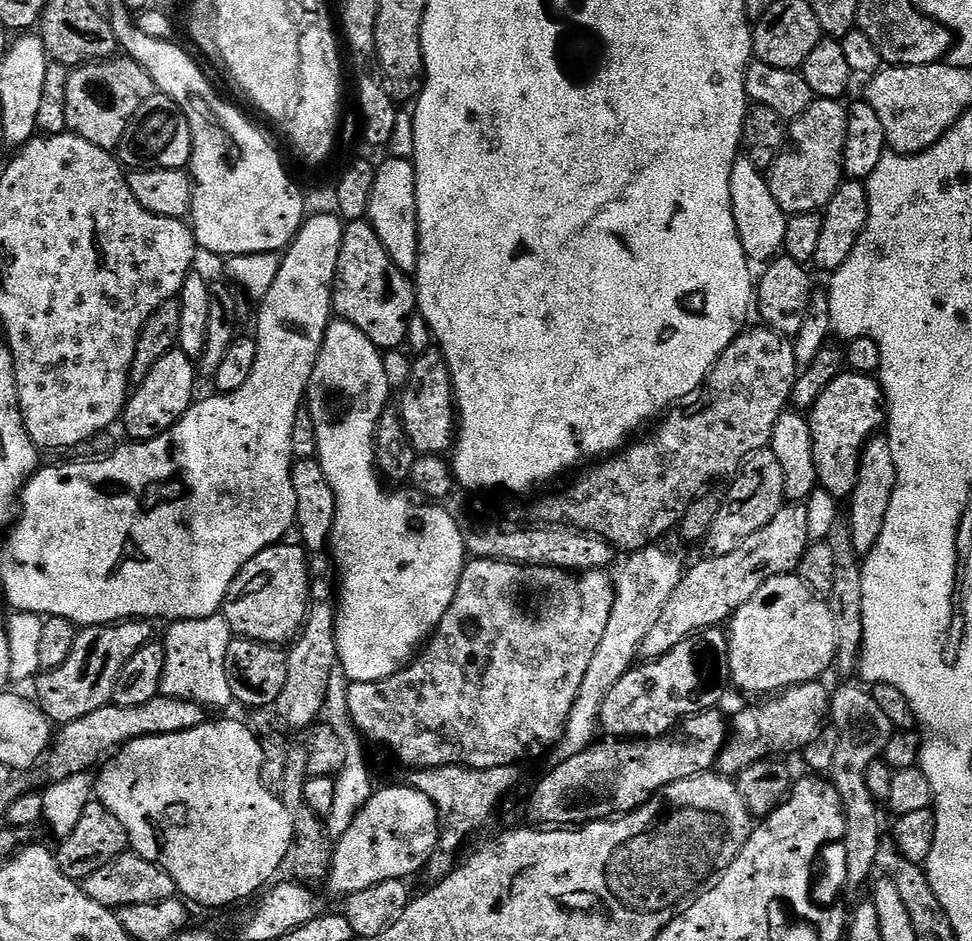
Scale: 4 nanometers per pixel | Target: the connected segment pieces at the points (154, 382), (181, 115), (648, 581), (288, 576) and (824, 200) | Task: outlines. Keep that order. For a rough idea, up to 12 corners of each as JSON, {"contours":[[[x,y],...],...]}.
{"contours":[[[172,348],[131,389],[132,442],[172,431],[197,399],[198,364]],[[153,94],[118,149],[125,169],[184,168],[186,114]],[[660,547],[625,559],[610,621],[553,747],[595,743],[602,703],[684,577]],[[262,550],[234,578],[222,615],[237,637],[296,640],[309,553]],[[813,99],[766,176],[781,213],[824,212],[845,179],[848,109]]]}

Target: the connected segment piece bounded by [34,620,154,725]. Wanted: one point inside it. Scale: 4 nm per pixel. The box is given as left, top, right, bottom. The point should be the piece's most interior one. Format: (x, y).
(85, 682)

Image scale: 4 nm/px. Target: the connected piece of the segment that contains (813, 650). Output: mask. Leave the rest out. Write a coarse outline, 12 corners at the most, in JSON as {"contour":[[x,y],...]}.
{"contour":[[770,578],[726,628],[744,692],[820,680],[836,662],[827,599]]}

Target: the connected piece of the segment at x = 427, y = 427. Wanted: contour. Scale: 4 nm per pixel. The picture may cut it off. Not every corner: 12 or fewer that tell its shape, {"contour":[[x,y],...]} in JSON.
{"contour":[[446,358],[413,359],[398,411],[417,453],[451,453],[458,431]]}

